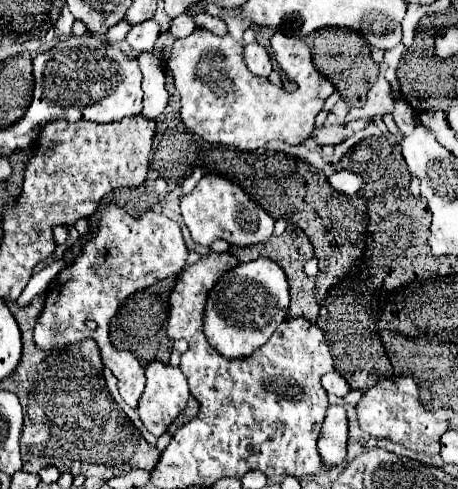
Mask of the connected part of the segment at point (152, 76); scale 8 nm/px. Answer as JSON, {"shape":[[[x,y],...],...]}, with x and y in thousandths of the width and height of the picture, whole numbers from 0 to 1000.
{"shape":[[[312,108],[299,119],[312,155],[312,237],[343,241],[369,213],[369,188],[360,182],[360,151],[349,125],[334,108]]]}

